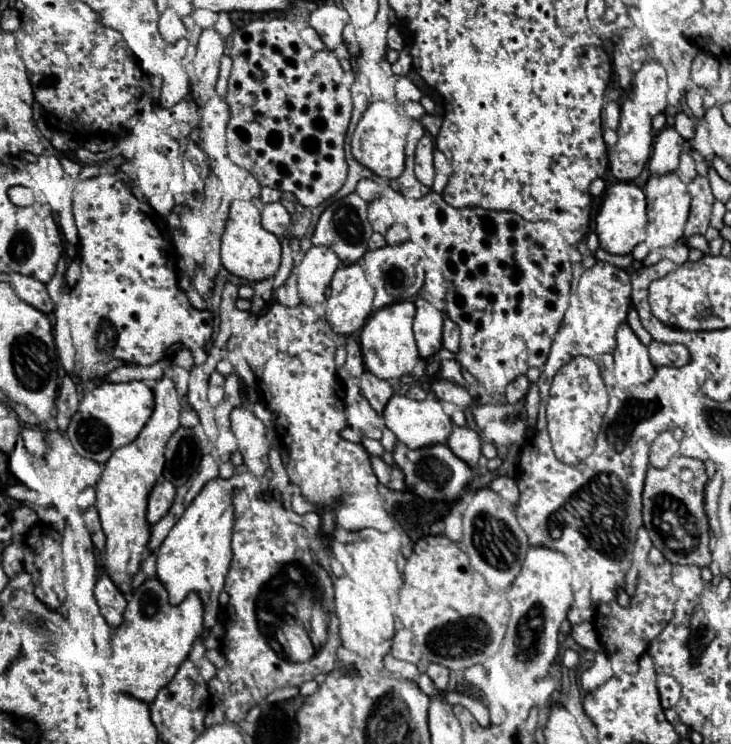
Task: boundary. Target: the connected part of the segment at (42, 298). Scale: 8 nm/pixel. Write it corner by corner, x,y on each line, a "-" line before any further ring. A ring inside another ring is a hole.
16,273
16,275
12,275
12,287
14,287
16,295
18,295
22,301
30,303
30,305
36,307
38,311
42,311
42,313
46,313
46,315
50,315
50,313
54,311
54,305
50,303
48,293
46,293
46,285
40,283
38,279
34,279
34,277
30,277
30,275
20,275
20,273

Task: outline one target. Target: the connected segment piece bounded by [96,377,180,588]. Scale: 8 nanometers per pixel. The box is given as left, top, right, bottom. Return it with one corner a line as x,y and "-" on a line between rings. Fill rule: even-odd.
160,377
152,387
154,411
140,435
130,443
112,453
104,463
102,477
96,483
98,513
102,529
108,539
108,549
103,556
103,570
114,579
119,588
122,581
134,576
140,569
140,559
148,544
148,523
146,523
146,501
164,469
164,447
168,439
180,427
180,395
172,377

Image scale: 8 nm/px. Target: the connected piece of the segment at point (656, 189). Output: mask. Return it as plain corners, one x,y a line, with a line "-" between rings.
668,171
664,175
652,175
644,187
646,205
648,205
648,231
646,245
650,249
664,249
682,237
684,225
690,213
690,193
686,183
680,179
676,171

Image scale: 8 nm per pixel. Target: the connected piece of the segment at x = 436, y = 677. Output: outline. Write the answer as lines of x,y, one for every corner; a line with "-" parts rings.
428,663
426,673
432,677
432,681
436,683
436,687
440,687
440,689
444,689
444,687
446,687
450,671
448,671
444,665
438,665
438,663

